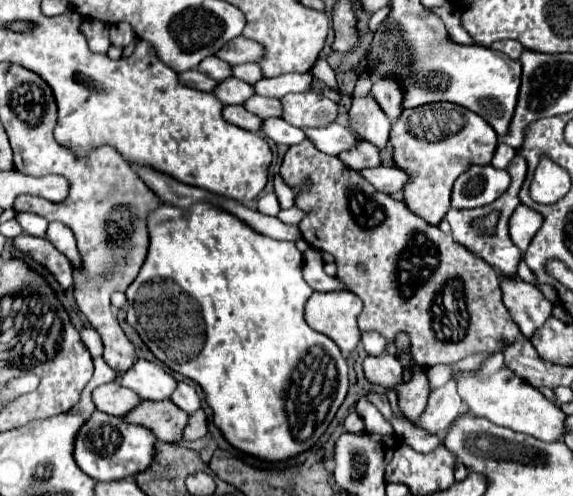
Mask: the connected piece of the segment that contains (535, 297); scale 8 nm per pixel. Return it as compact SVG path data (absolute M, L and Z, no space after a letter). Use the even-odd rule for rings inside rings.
M501 279L501 291L503 303L509 309L513 321L519 325L521 333L531 339L533 333L549 319L553 303L549 303L539 289L517 279Z

